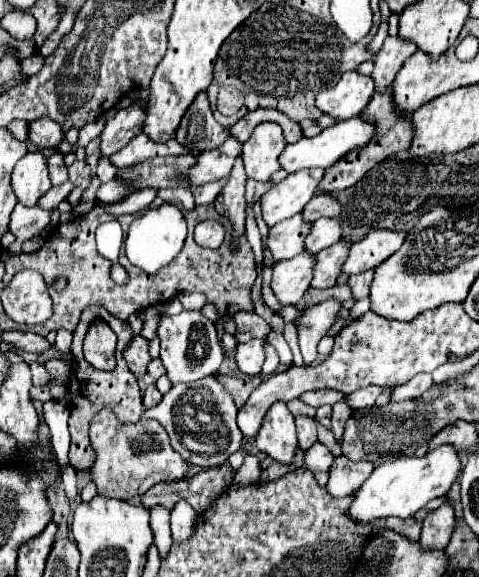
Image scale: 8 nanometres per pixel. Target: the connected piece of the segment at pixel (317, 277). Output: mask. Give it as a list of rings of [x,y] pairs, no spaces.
[[[337,242],[331,248],[321,250],[321,254],[315,256],[311,288],[331,288],[331,286],[335,286],[335,280],[341,274],[341,264],[347,258],[347,252],[349,252],[347,242]]]

